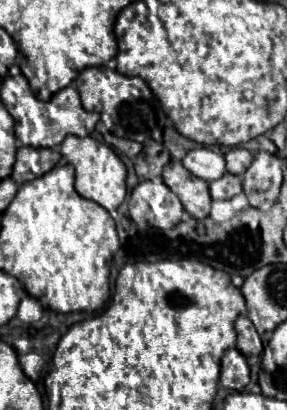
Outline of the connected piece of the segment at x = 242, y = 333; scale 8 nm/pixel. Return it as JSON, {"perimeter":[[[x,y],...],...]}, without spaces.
{"perimeter":[[[239,316],[235,322],[235,330],[237,330],[237,350],[245,356],[259,356],[263,352],[263,344],[261,338],[255,330],[255,326],[251,324],[251,320],[247,316]]]}

